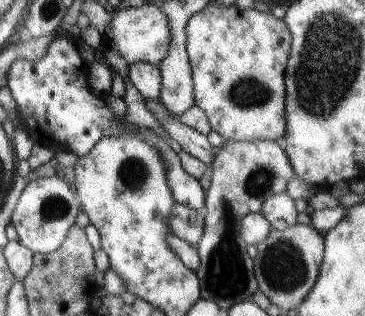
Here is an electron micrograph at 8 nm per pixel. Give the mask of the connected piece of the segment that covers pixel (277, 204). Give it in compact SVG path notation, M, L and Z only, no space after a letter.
M286 192L265 199L259 212L268 220L272 230L285 230L294 226L299 216L294 200Z

